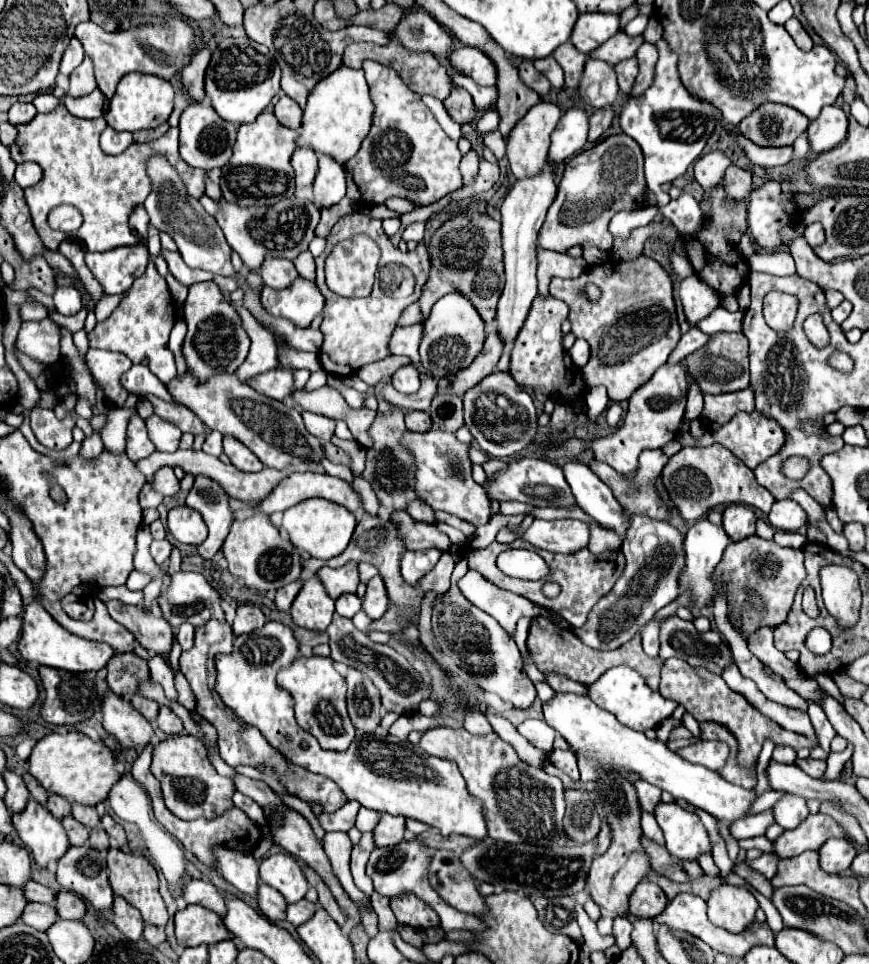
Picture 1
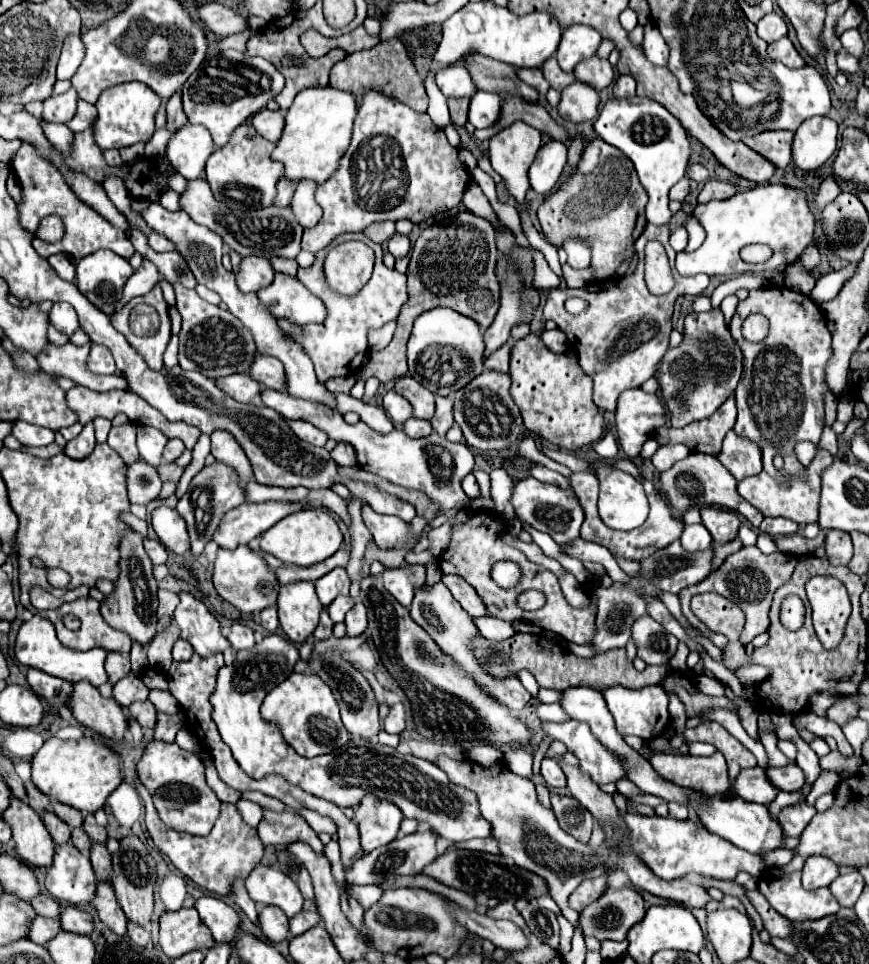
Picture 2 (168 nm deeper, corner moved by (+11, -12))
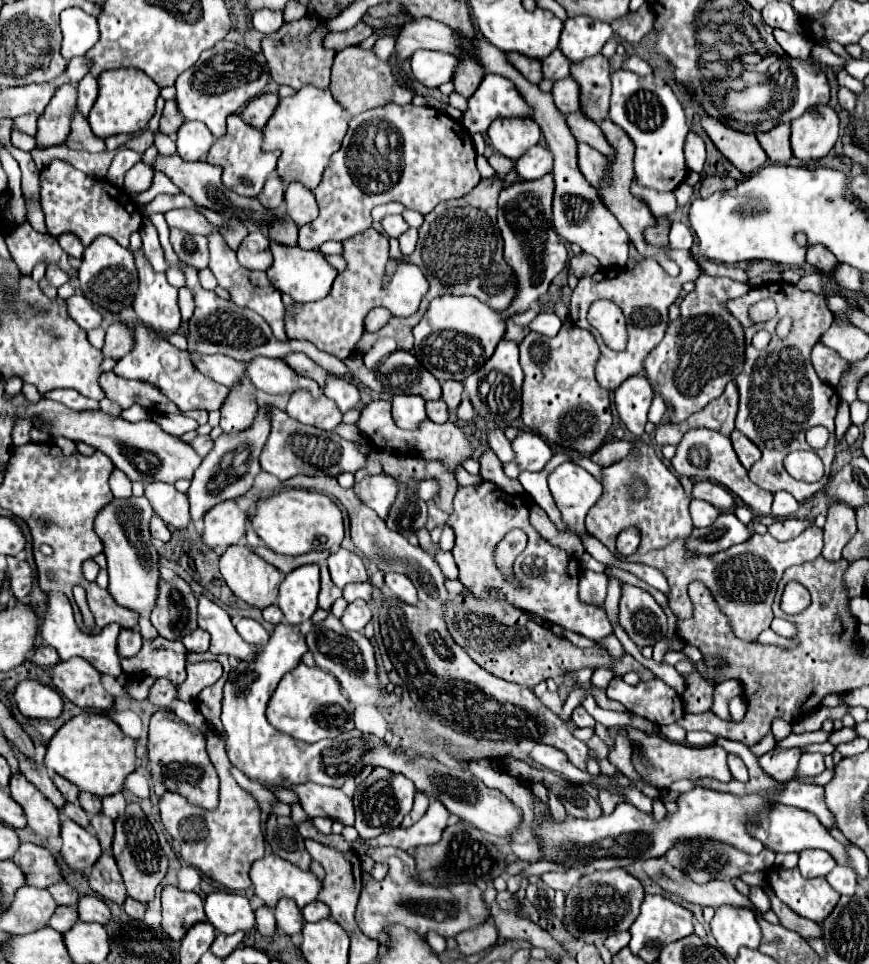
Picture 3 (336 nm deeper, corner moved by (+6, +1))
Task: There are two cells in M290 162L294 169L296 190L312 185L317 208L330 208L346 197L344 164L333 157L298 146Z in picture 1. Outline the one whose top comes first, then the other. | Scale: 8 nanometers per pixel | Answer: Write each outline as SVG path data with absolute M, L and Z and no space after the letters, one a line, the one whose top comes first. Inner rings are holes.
M297 147L291 157L294 169L296 190L314 183L318 170L318 154L310 148Z
M318 154L318 170L312 184L313 201L317 208L330 208L346 197L347 183L344 164L333 157Z

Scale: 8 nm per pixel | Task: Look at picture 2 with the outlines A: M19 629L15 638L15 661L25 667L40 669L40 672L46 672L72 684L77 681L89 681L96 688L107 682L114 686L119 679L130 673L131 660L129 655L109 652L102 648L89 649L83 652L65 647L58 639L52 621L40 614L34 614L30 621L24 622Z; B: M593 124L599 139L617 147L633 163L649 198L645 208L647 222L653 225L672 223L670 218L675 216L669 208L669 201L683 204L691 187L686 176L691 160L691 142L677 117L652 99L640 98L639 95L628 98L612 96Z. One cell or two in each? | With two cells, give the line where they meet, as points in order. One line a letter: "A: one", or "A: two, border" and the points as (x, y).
A: two, border (109, 652), (104, 659), (104, 669), (109, 681)
B: two, border (685, 176), (669, 190), (667, 196), (669, 200)

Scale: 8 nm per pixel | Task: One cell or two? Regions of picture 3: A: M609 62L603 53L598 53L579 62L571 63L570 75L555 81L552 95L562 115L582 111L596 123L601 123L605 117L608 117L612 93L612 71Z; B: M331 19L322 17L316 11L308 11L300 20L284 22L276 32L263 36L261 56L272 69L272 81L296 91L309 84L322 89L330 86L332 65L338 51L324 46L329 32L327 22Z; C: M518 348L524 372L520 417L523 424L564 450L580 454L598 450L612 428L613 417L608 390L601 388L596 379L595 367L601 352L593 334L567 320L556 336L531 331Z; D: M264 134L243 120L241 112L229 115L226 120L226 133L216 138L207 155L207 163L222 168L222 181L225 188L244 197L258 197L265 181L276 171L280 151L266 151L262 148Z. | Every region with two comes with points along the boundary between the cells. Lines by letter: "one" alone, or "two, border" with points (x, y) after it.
A: two, border (570, 74), (580, 87), (580, 110)
B: one
C: one
D: one

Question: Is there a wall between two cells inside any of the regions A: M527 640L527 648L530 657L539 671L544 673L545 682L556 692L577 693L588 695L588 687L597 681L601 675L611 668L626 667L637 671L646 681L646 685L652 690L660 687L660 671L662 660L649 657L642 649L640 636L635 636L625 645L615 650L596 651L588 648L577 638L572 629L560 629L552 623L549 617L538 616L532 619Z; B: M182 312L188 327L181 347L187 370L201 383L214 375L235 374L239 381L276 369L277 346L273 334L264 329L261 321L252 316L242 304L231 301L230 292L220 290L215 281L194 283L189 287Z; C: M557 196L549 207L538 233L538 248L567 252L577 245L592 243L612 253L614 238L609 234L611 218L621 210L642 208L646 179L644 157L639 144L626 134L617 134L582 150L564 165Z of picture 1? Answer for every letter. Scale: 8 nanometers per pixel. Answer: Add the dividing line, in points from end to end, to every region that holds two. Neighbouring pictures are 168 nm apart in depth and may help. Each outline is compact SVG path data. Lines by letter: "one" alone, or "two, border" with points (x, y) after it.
A: two, border (544, 674), (547, 671), (557, 672), (587, 687)
B: two, border (222, 290), (222, 297), (234, 308), (249, 340), (248, 352), (235, 373)
C: one

